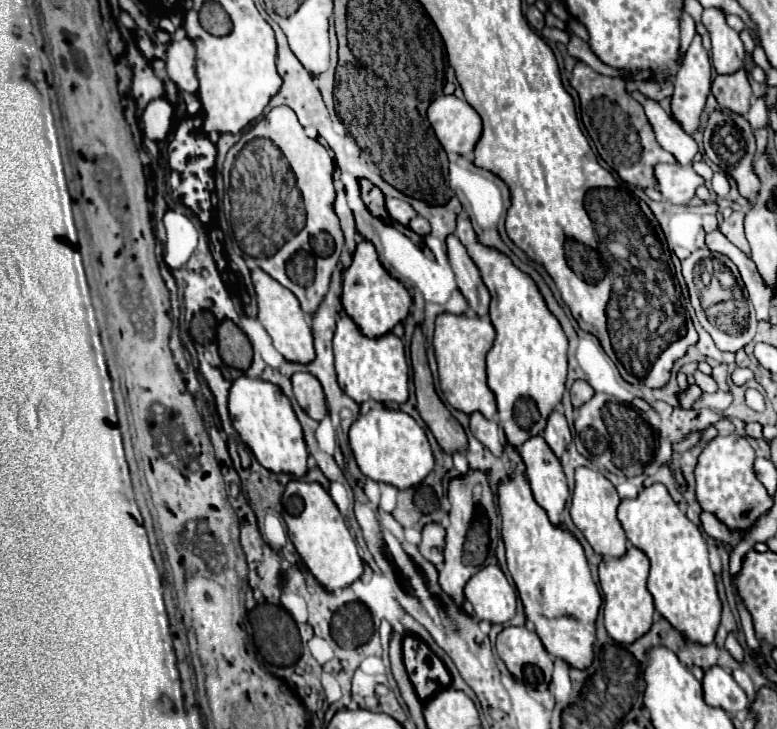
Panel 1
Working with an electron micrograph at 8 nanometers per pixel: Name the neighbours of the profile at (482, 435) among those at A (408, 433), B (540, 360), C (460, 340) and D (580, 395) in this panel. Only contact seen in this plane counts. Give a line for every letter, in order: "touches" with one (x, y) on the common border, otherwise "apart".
A: apart
B: touches (501, 431)
C: touches (483, 415)
D: apart

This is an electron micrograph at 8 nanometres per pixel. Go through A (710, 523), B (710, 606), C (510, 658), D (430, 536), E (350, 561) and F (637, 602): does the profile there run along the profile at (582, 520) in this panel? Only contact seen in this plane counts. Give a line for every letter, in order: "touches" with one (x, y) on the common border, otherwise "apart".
A: apart
B: touches (620, 524)
C: apart
D: apart
E: apart
F: touches (617, 557)

